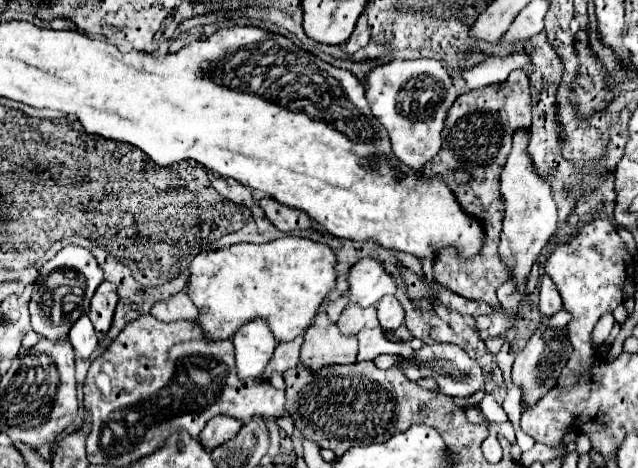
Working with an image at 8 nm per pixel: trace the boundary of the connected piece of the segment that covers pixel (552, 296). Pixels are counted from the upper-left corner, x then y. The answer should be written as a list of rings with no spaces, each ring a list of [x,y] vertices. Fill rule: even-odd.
[[[542,275],[540,279],[540,313],[544,317],[552,317],[562,309],[560,293],[556,291],[556,285],[552,283],[550,275]]]

